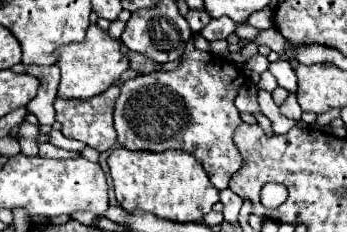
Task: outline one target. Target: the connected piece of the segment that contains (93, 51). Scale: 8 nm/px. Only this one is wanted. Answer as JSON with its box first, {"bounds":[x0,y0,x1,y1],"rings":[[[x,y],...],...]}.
{"bounds":[57,24,129,98],"rings":[[[97,24],[87,28],[85,40],[79,44],[67,44],[57,50],[59,54],[59,68],[61,68],[61,84],[59,96],[63,98],[91,98],[105,92],[113,86],[119,76],[129,68],[129,58],[121,54],[121,42],[113,40],[107,30],[101,30]]]}

